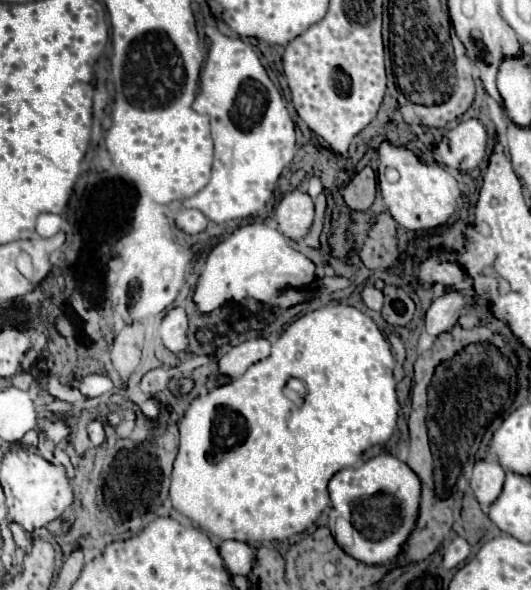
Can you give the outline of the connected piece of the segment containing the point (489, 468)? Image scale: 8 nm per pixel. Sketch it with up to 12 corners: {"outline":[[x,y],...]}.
{"outline":[[478,461],[470,487],[484,511],[498,499],[504,469]]}

